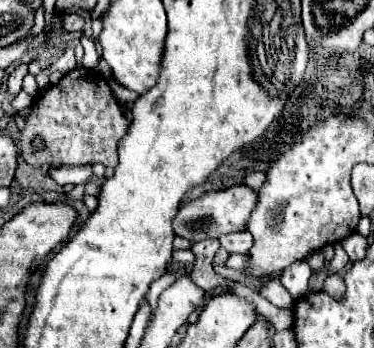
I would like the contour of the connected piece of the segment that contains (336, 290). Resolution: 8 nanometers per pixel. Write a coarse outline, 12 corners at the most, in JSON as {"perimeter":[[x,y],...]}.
{"perimeter":[[329,275],[323,283],[323,291],[341,299],[345,283],[341,275]]}

